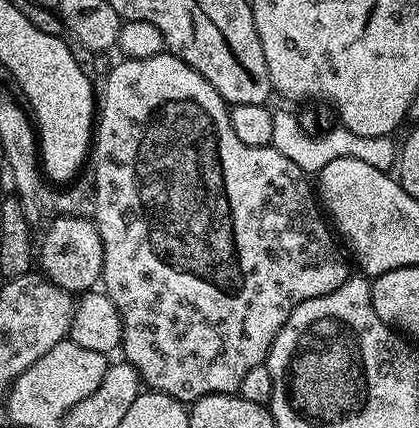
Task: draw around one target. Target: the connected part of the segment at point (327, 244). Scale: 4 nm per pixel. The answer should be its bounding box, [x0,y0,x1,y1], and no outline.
[92,53,352,405]

